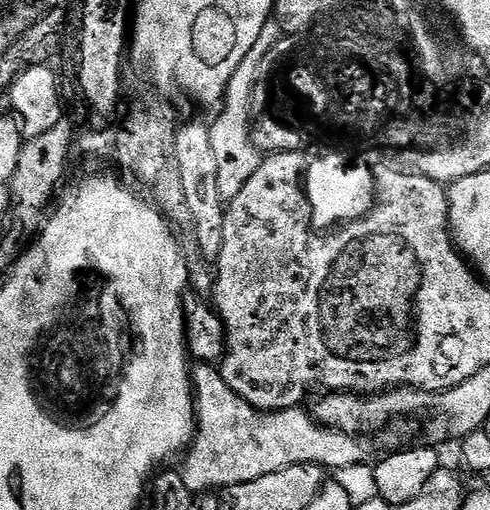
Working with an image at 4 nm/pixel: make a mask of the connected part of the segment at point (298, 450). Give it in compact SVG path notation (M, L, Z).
M195 362L192 386L196 434L180 466L184 485L192 493L210 493L218 489L214 487L229 489L244 485L268 477L268 473L280 473L280 469L292 465L315 463L317 467L337 473L349 466L369 464L375 458L374 447L365 434L349 435L333 427L324 427L302 407L257 411L227 385L217 366Z

